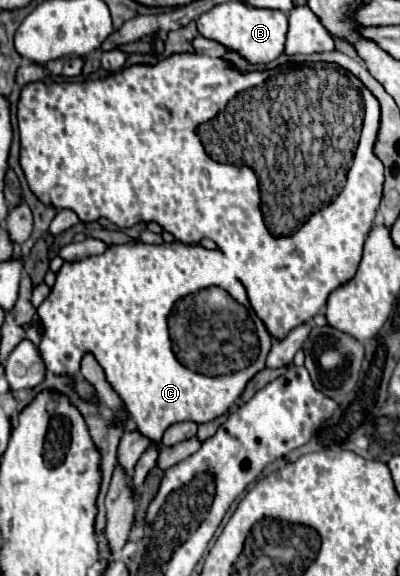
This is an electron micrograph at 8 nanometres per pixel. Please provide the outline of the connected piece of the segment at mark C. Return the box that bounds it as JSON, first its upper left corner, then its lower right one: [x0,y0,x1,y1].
[17,54,383,448]

